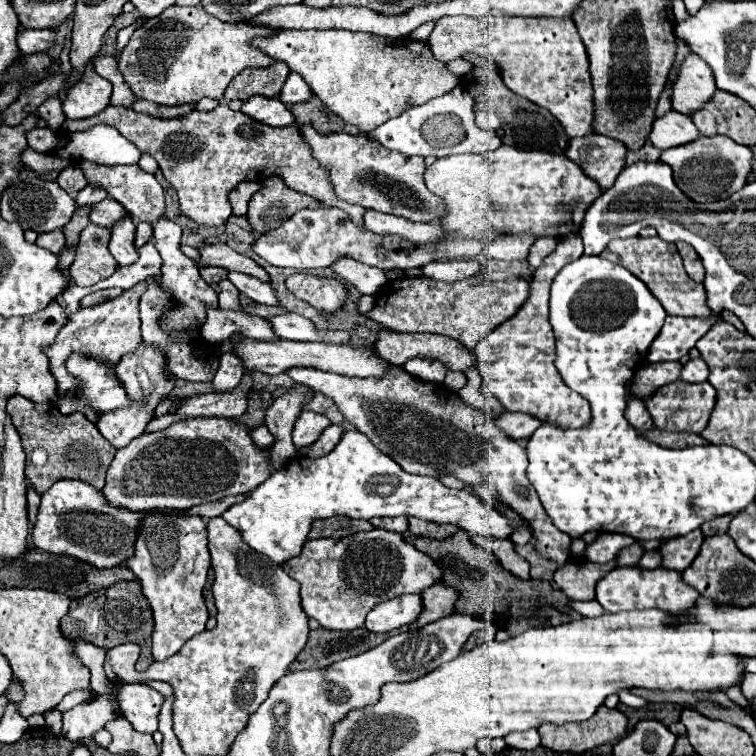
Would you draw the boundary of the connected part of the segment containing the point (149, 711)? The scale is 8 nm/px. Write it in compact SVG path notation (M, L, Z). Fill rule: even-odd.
M143 683L115 685L113 693L121 703L123 717L133 725L135 731L153 735L159 725L159 711L163 705L163 695Z

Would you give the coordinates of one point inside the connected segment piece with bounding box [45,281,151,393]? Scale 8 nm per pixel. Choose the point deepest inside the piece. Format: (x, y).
(106, 332)

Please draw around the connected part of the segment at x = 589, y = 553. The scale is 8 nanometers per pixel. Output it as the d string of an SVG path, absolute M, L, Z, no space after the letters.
M599 533L599 537L585 547L583 557L587 561L595 561L595 563L609 563L609 561L615 561L617 553L623 547L629 547L631 543L635 543L635 541L621 533Z

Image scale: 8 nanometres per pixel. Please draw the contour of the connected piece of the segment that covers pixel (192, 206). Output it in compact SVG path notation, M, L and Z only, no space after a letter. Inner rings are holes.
M223 103L213 111L195 109L189 115L177 119L157 119L133 109L109 105L95 117L77 121L67 119L61 125L61 131L81 131L99 123L119 129L123 137L133 141L143 153L149 153L159 163L165 179L177 191L181 213L199 225L221 225L229 219L231 205L227 193L239 181L247 179L263 183L271 175L279 175L289 189L305 193L327 207L339 207L347 211L353 221L363 225L361 213L365 209L335 197L329 171L311 155L311 149L301 137L297 125L275 129L247 117L241 111L231 111Z

